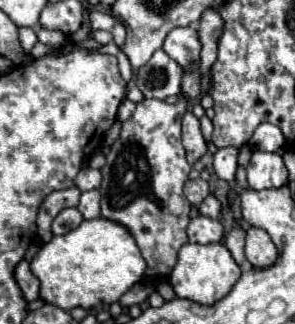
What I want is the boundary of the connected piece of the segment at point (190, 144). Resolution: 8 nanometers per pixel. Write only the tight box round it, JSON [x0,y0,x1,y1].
[181,110,207,166]

